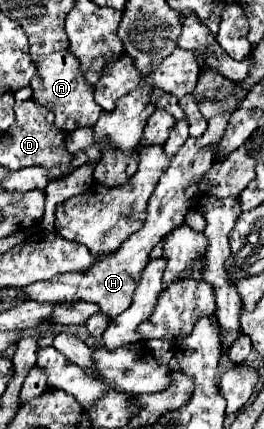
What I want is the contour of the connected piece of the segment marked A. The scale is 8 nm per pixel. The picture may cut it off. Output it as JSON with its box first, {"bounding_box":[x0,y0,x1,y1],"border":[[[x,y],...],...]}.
{"bounding_box":[31,50,103,132],"border":[[[69,50],[55,52],[49,56],[37,58],[37,74],[31,78],[33,88],[33,100],[45,106],[55,114],[55,126],[63,132],[73,132],[83,126],[93,126],[99,120],[99,114],[103,112],[101,106],[93,100],[93,86],[87,84],[83,78],[83,72],[79,70],[79,60]]]}

